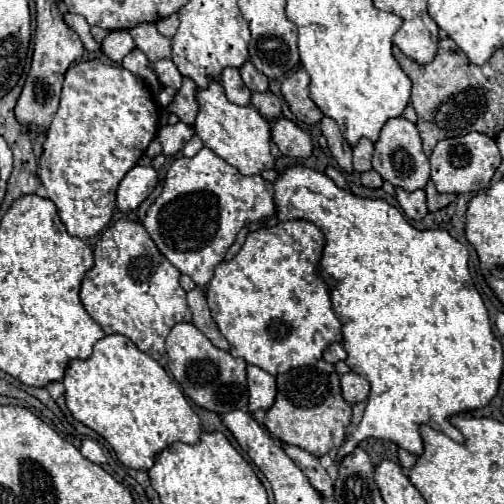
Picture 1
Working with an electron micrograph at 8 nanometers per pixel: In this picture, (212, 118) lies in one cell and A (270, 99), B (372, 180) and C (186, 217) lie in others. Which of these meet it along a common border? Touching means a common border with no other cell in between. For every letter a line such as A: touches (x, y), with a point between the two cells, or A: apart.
A: touches (260, 113)
B: apart
C: touches (230, 163)

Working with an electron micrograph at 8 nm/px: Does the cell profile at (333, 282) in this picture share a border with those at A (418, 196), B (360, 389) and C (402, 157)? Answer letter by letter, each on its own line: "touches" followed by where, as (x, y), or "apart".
A: touches (404, 214)
B: touches (366, 379)
C: apart

